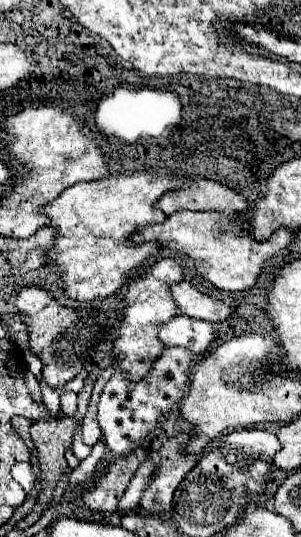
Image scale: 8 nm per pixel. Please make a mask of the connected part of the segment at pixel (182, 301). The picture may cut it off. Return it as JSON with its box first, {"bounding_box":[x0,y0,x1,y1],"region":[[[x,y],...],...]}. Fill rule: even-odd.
{"bounding_box":[171,281,231,323],"region":[[[187,281],[175,283],[171,285],[171,295],[175,299],[175,305],[179,309],[179,313],[193,317],[193,319],[203,319],[203,321],[213,321],[219,323],[223,319],[229,317],[231,307],[203,295],[201,291],[197,291],[193,285],[189,285]]]}

